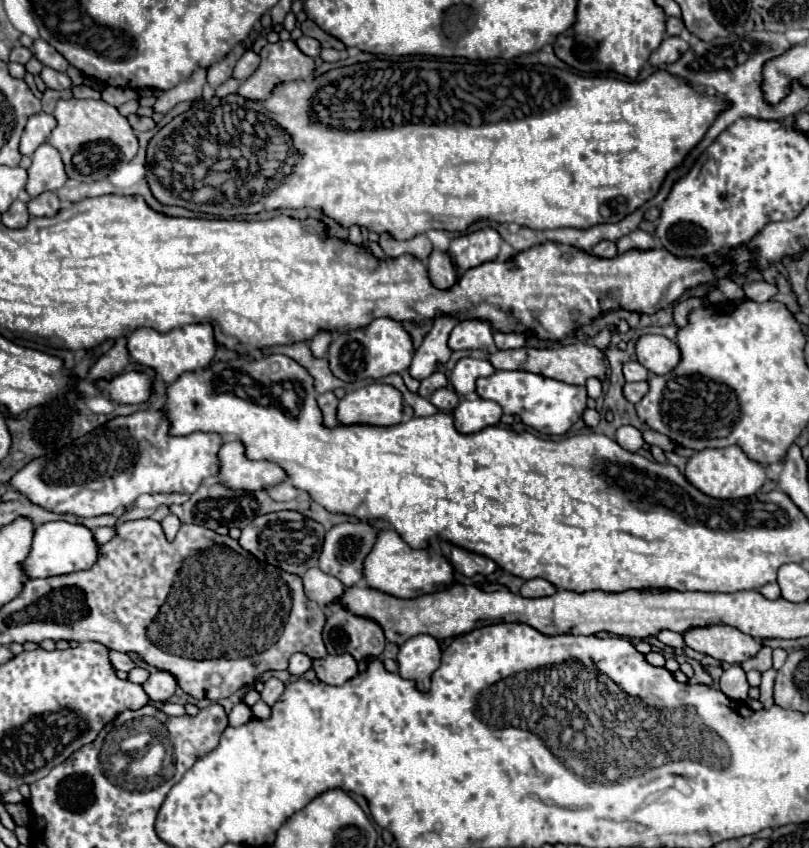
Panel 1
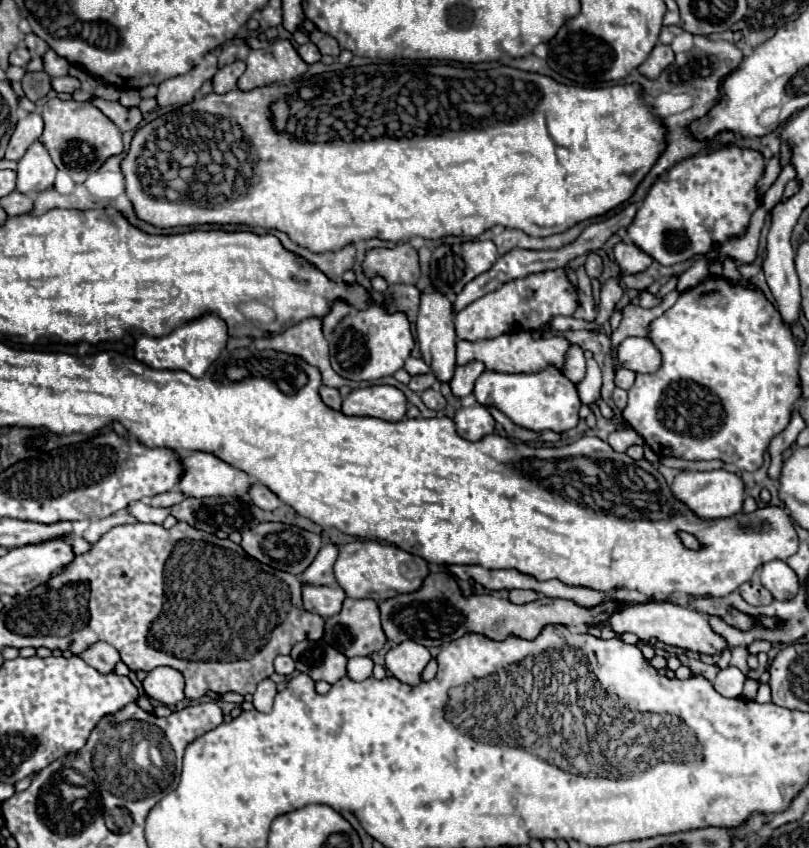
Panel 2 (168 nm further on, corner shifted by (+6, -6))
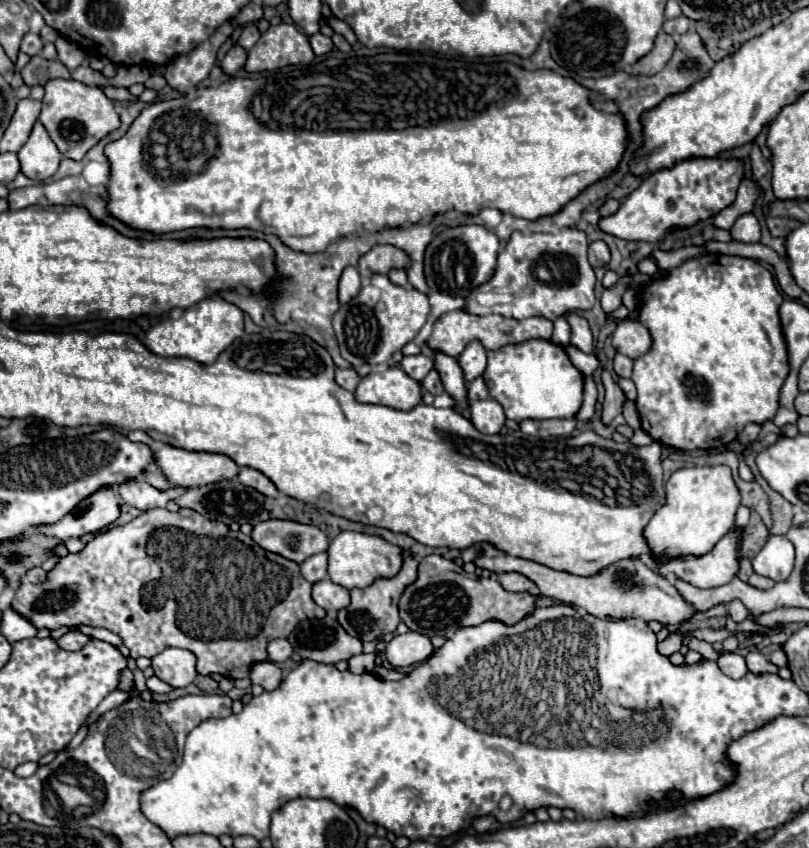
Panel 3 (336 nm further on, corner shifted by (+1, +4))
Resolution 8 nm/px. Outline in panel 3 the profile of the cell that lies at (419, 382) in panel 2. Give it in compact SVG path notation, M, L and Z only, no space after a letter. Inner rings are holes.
M410 355L410 357L404 357L402 359L402 369L416 381L422 381L426 377L426 373L430 373L430 369L434 367L434 361L426 355Z

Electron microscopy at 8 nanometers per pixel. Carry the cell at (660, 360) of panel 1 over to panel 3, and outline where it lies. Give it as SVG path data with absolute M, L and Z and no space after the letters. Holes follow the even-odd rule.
M626 319L616 327L616 331L612 335L612 343L618 349L618 353L622 353L630 359L638 359L650 351L652 337L642 323Z

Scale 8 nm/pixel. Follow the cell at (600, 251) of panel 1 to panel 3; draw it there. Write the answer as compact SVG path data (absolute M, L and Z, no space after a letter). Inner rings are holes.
M594 241L588 247L588 259L592 267L604 267L610 261L610 251L604 241Z

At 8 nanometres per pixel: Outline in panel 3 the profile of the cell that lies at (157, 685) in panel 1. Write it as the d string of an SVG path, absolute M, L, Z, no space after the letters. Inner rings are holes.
M166 649L152 659L152 669L158 679L170 687L188 687L196 673L196 657L186 649Z

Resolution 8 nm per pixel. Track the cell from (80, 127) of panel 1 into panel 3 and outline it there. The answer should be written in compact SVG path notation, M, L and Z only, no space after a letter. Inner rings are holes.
M52 79L44 85L46 95L42 99L42 113L40 123L46 127L48 135L56 143L58 151L74 161L84 159L84 155L108 133L120 127L120 117L114 109L114 103L102 93L98 87L88 87L80 81L64 81Z

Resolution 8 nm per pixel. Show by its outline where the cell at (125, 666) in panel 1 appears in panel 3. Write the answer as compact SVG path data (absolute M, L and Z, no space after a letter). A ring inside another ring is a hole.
M68 631L68 633L62 635L56 643L58 643L62 649L66 649L66 651L80 651L80 649L86 647L88 641L92 641L92 637L80 633L80 631Z

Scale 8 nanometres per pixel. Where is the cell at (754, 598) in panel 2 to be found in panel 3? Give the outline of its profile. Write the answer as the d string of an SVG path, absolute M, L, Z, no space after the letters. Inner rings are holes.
M752 573L752 575L750 575L750 579L748 579L748 583L750 583L752 587L756 587L756 589L762 589L762 591L766 591L766 589L772 589L772 587L774 587L774 581L772 581L772 579L762 577L762 575L758 575L758 573Z

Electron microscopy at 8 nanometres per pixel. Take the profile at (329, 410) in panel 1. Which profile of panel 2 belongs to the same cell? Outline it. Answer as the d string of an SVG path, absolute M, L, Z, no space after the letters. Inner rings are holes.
M321 385L319 393L321 393L323 401L325 401L331 409L341 409L341 401L343 401L343 399L341 399L339 389L335 389L335 387L327 387L327 385Z

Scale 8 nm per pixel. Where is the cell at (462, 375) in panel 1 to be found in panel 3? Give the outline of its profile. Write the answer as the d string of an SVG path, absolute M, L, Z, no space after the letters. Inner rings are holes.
M472 341L464 349L464 353L458 357L458 361L460 361L460 367L464 371L464 379L470 383L476 377L480 377L486 369L486 349L478 341Z

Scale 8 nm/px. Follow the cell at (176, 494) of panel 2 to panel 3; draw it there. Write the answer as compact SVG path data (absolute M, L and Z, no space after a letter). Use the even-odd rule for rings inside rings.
M150 465L150 467L144 471L144 479L146 479L152 487L156 487L156 489L160 489L160 491L166 491L166 489L172 487L170 481L166 481L166 475L164 475L156 465Z

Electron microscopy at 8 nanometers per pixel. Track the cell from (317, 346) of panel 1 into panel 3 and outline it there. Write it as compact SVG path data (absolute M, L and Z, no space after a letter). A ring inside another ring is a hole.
M346 267L340 277L340 285L338 285L340 305L346 305L346 301L356 297L358 291L360 291L360 273L356 267Z

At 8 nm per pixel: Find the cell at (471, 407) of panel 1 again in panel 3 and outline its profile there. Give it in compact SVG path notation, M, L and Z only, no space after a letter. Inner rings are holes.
M484 399L484 401L474 401L470 405L470 421L480 433L500 433L504 427L506 415L504 409L498 401L494 399Z

